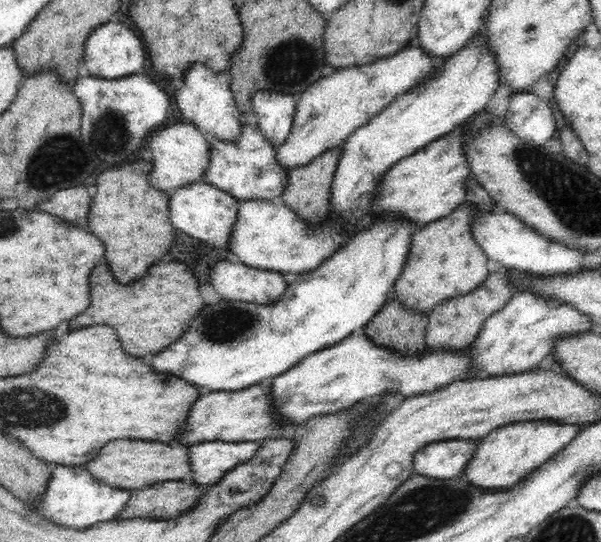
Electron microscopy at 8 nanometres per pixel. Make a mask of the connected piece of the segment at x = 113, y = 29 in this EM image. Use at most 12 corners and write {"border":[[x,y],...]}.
{"border":[[115,19],[92,30],[82,62],[96,78],[139,73],[141,37]]}

